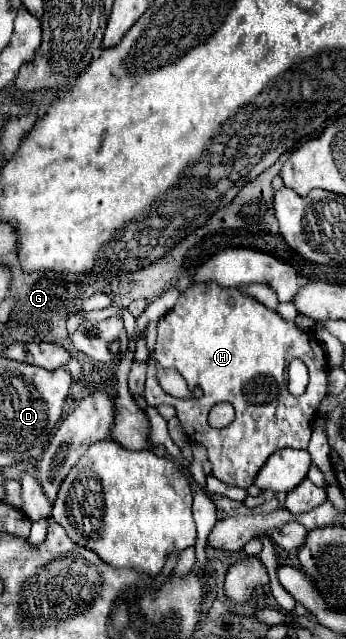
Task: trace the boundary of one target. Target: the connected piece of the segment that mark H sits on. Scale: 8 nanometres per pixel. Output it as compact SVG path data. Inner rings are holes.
M192 285L188 287L174 309L160 319L158 323L158 339L154 345L154 359L162 367L174 367L180 371L180 375L186 379L188 389L194 391L200 387L202 395L200 397L190 397L190 399L176 399L160 391L160 385L156 383L154 377L154 367L148 369L146 375L146 401L148 405L160 405L168 403L176 409L186 409L184 413L176 413L180 419L180 425L184 427L186 435L190 441L206 447L208 461L212 463L212 475L228 485L236 487L250 487L256 473L260 467L266 463L266 459L284 447L294 447L294 449L306 449L310 435L312 435L312 421L316 417L318 405L322 397L326 395L326 357L322 347L318 345L316 337L306 331L298 331L294 323L284 321L276 311L270 311L262 303L258 303L252 297L242 295L238 289L224 291L224 287L200 287ZM293 359L300 359L308 367L308 389L304 395L294 397L288 390L288 366ZM216 403L230 403L236 409L236 419L230 423L230 427L224 429L214 429L208 425L208 413Z

